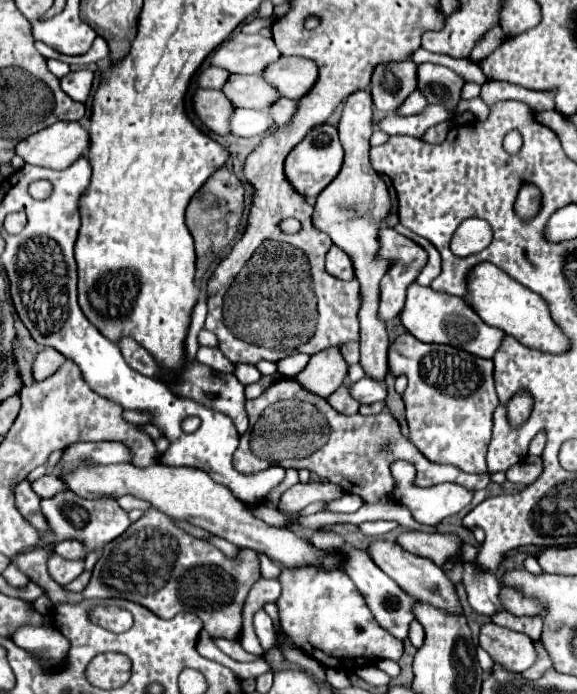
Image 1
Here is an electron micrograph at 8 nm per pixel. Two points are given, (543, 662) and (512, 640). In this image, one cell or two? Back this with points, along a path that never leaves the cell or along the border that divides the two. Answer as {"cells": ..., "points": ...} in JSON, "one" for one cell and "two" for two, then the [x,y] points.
{"cells":"two","points":[[522,674],[524,671],[526,671],[526,669],[529,669],[533,665],[533,662],[536,662],[537,659],[537,653],[533,644],[533,640]]}

